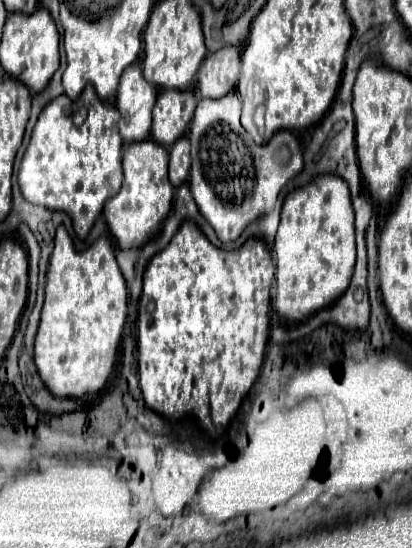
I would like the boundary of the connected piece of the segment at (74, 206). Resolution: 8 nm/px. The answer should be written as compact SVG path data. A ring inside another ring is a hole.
M92 85L84 87L82 95L74 103L68 95L60 95L54 101L50 101L44 111L38 117L38 123L32 131L30 145L24 153L20 171L18 171L18 185L26 201L34 205L42 205L50 211L64 211L70 215L74 223L74 231L80 239L86 239L90 227L94 225L96 217L100 215L106 199L116 195L120 191L122 183L122 171L120 171L120 155L122 155L122 139L118 133L118 123L120 115L116 115L116 107L102 101L96 95L96 89ZM78 109L86 109L86 119L82 125L74 125L74 113Z

